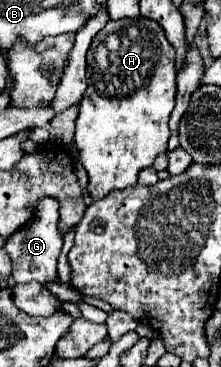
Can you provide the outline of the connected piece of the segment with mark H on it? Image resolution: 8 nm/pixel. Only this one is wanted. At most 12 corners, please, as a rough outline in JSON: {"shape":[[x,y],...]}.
{"shape":[[151,18],[87,52],[75,146],[89,194],[167,152],[175,50]]}

